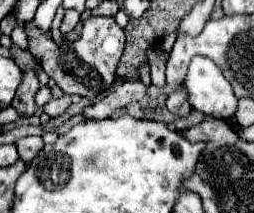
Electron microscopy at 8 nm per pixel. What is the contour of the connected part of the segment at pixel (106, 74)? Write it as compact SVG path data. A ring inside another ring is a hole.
M89 17L83 25L79 39L63 41L57 45L47 33L35 27L35 23L25 23L25 33L29 39L29 51L39 61L43 71L55 79L55 83L67 95L81 95L81 97L97 97L99 93L107 91L117 77L117 65L125 49L125 33L115 23L115 17Z

